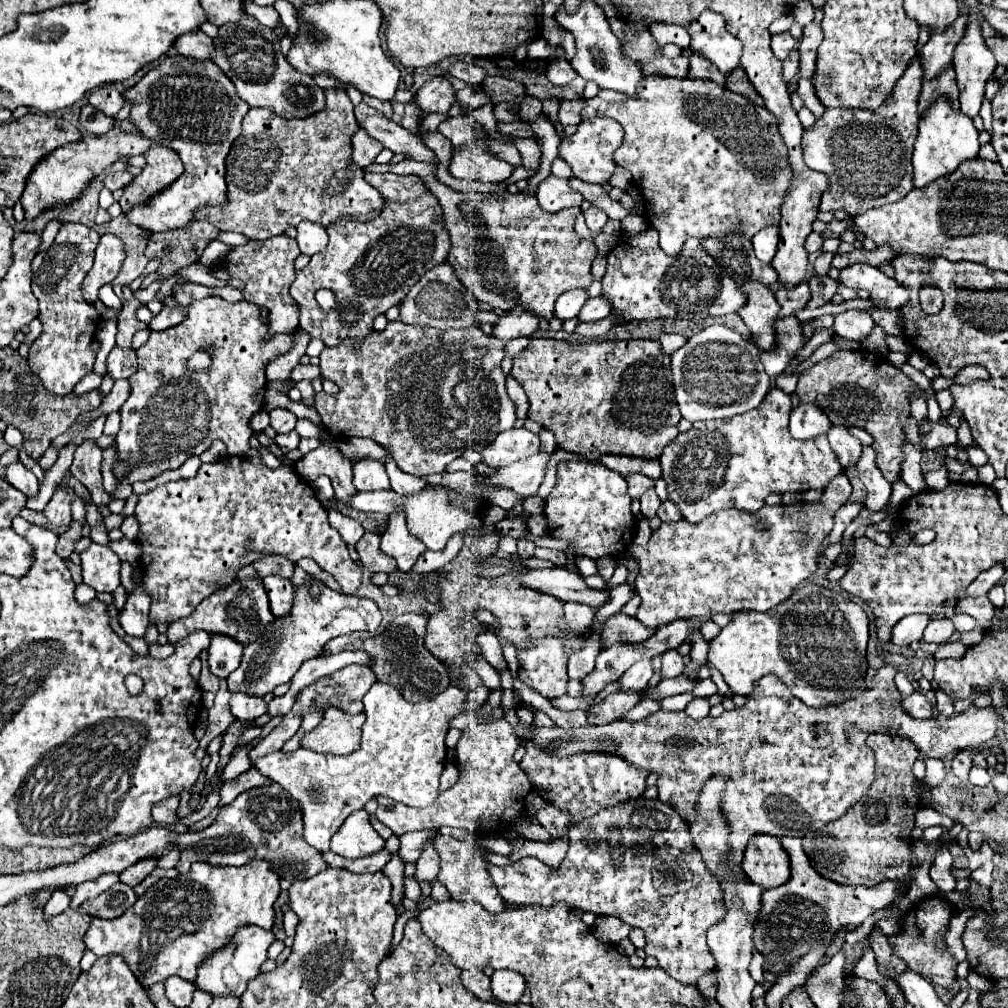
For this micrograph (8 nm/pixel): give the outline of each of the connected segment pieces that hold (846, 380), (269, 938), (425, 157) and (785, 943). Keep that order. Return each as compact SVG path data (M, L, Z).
M837 351L831 357L815 363L811 369L807 369L797 383L797 391L795 391L801 399L801 403L815 403L831 421L831 425L843 425L843 427L859 427L865 429L869 435L873 435L873 449L877 453L875 463L879 467L879 471L883 473L883 477L887 481L897 481L899 473L901 473L901 461L903 461L903 449L901 445L907 441L905 437L905 423L909 413L909 405L911 405L911 397L921 395L927 399L927 393L915 383L911 381L901 369L893 367L883 355L879 353L869 353L869 351Z
M247 925L243 929L239 929L239 933L231 939L231 945L227 945L225 949L219 949L219 953L213 953L205 965L199 967L199 975L195 985L211 995L233 995L233 997L241 997L243 989L247 987L247 981L255 975L259 975L259 967L263 961L267 961L267 949L271 947L271 943L275 941L273 931L255 927L255 925Z
M371 115L371 117L365 117L365 121L361 121L359 127L365 129L375 141L391 149L393 153L407 153L409 159L439 163L435 153L429 147L425 147L417 135L409 133L407 129L403 129L391 119L385 119L381 115Z
M781 837L783 847L787 849L791 857L791 877L785 885L763 891L761 895L761 911L757 915L755 931L753 931L753 945L755 951L759 951L765 961L773 965L789 965L791 961L797 961L799 957L807 955L811 949L817 945L829 945L833 943L835 935L843 929L853 929L865 921L867 915L873 911L885 909L891 905L901 891L907 891L913 877L915 869L921 867L927 859L927 849L921 839L915 841L913 845L913 863L907 879L897 879L897 881L881 881L875 887L849 887L849 885L837 885L835 881L827 881L821 877L809 863L801 839L797 837Z

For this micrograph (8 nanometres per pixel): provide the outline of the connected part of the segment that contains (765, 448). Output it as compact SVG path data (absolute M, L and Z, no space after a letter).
M773 387L757 409L723 421L693 423L689 431L679 433L679 437L671 445L667 445L667 449L663 449L663 455L659 457L661 477L667 483L669 501L677 505L685 521L699 523L719 509L739 509L745 513L755 513L765 505L765 497L769 493L803 493L809 489L825 489L825 485L841 473L839 461L835 461L835 453L831 453L827 437L811 441L797 441L791 437L787 429L789 413L791 397L785 391Z

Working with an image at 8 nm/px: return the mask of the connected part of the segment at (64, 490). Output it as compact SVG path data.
M59 487L51 501L47 503L43 515L55 523L55 525L67 525L71 523L71 503L73 503L73 497L75 497L75 491L69 489L69 487Z

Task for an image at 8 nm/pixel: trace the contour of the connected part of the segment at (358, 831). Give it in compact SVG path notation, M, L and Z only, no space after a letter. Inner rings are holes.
M359 811L347 817L339 833L335 833L331 839L331 851L347 859L367 857L371 853L381 851L383 847L385 847L385 841L371 827L369 815L365 811Z

